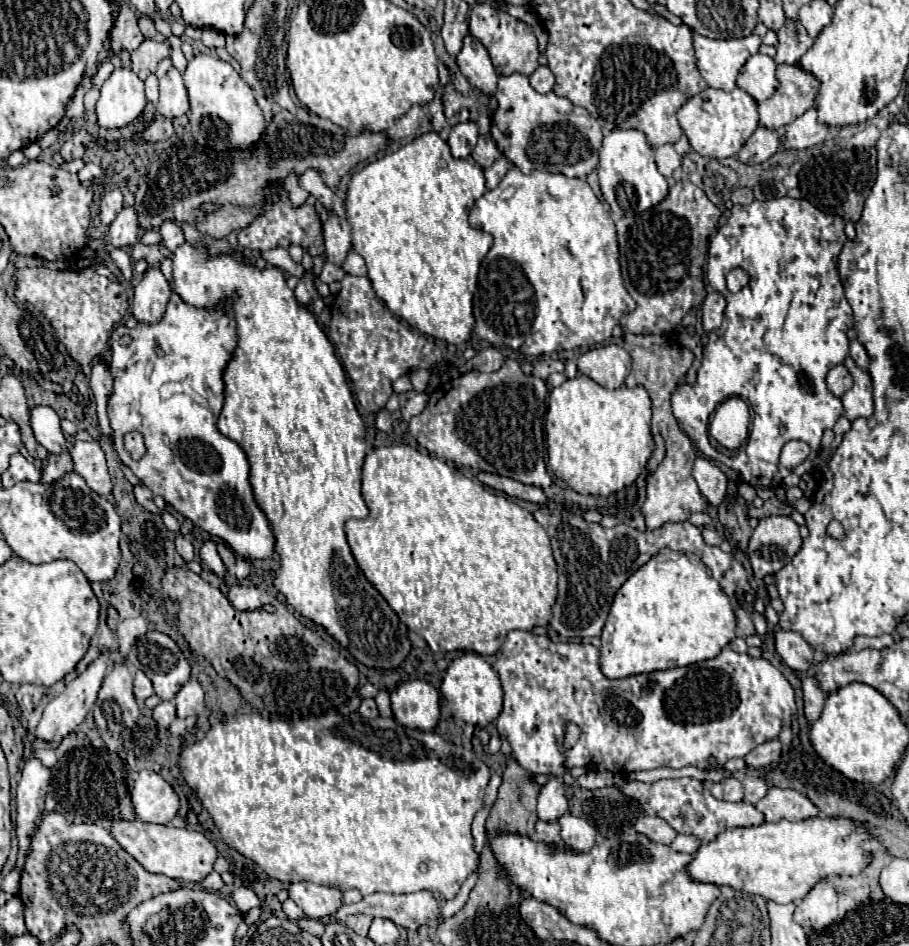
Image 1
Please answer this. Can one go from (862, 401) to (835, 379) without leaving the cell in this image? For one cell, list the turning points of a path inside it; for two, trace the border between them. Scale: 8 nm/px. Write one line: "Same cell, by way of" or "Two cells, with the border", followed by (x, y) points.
Two cells, with the border (841, 398), (846, 391), (853, 387), (852, 374), (844, 365), (844, 362)

